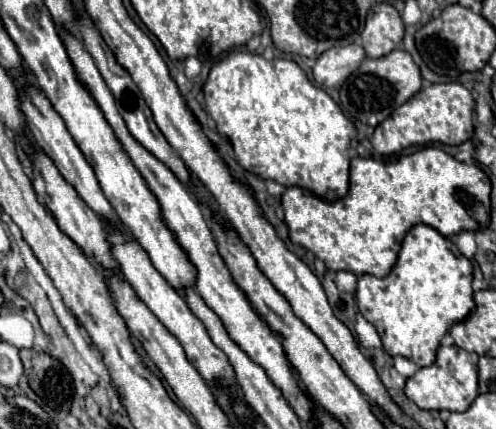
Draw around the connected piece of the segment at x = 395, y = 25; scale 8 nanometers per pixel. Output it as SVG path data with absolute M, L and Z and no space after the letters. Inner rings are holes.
M387 2L375 4L369 10L365 28L361 32L365 54L369 58L381 58L383 54L389 54L403 40L403 32L405 26L399 12Z

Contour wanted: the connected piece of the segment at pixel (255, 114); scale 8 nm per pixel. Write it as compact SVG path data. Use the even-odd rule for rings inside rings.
M231 52L229 56L225 56L221 62L217 62L211 72L209 72L209 78L203 86L203 92L205 92L205 109L209 112L209 116L215 120L217 124L217 132L225 138L229 138L229 142L233 144L233 152L235 152L235 160L247 170L247 172L253 172L257 176L261 176L263 180L271 178L283 186L299 186L299 188L305 188L305 190L311 190L315 196L323 198L323 200L329 200L329 202L335 202L335 200L341 200L347 190L349 190L349 142L351 138L357 134L355 130L355 124L341 112L341 108L333 102L333 98L313 86L309 82L309 78L305 76L305 72L293 62L293 60L283 60L283 58L275 58L275 60L265 60L263 56L259 54L251 54L251 52Z

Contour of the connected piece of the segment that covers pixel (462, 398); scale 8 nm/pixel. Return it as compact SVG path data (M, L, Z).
M441 346L437 350L437 360L427 366L419 368L405 384L405 394L423 410L449 410L449 412L463 412L471 406L477 398L477 366L471 362L469 352L457 346Z

